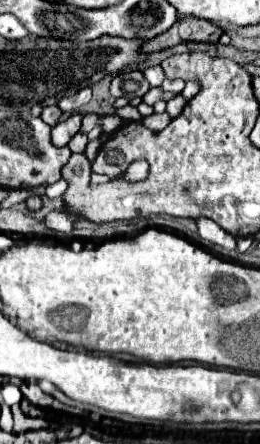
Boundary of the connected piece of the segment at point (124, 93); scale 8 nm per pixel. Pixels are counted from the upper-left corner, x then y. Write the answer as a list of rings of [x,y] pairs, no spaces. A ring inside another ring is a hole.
[[[130,71],[130,73],[116,75],[110,83],[110,95],[112,97],[126,97],[126,99],[144,97],[148,93],[148,89],[150,89],[150,85],[142,77],[140,71]]]

